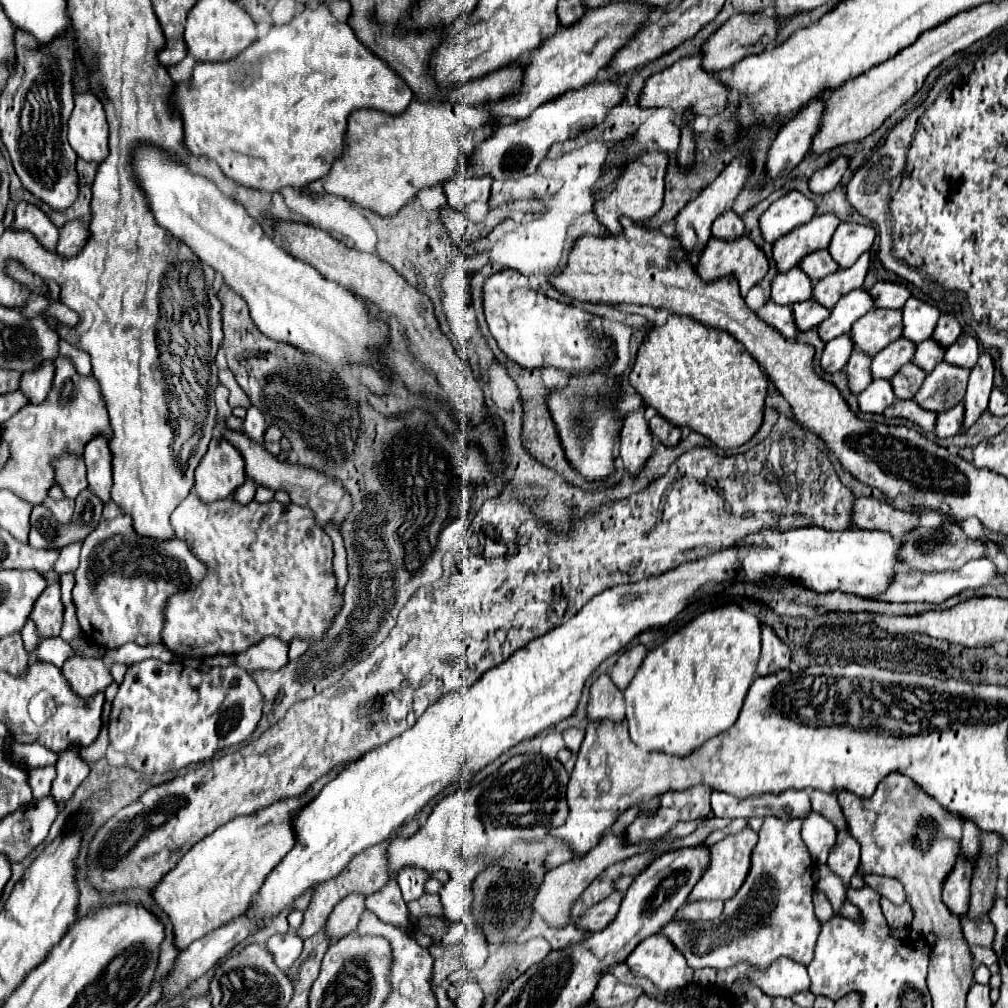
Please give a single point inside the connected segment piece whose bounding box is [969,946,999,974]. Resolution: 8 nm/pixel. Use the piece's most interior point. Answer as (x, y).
(986, 956)

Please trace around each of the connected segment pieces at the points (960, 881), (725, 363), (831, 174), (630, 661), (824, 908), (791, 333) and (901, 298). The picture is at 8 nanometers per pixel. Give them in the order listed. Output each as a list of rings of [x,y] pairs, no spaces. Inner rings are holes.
[[[959,856],[955,868],[947,876],[943,884],[943,902],[949,908],[949,912],[955,912],[955,916],[965,916],[969,912],[969,888],[971,888],[971,864]]]
[[[671,314],[663,326],[653,326],[647,332],[643,344],[639,346],[629,382],[639,392],[643,404],[657,410],[657,414],[663,416],[667,422],[679,428],[687,426],[703,434],[717,448],[723,450],[739,448],[741,444],[749,442],[763,422],[767,376],[759,368],[757,360],[731,334],[709,328],[687,316]]]
[[[837,158],[833,164],[825,166],[823,170],[815,172],[809,178],[809,190],[817,196],[823,196],[823,194],[831,192],[841,182],[845,170],[847,170],[847,158]]]
[[[633,646],[631,650],[627,650],[615,664],[615,668],[611,670],[611,680],[619,690],[625,690],[629,686],[629,682],[633,680],[637,668],[641,666],[643,658],[645,658],[647,650],[643,646]]]
[[[817,890],[817,892],[813,894],[813,904],[815,904],[815,916],[817,916],[821,922],[829,920],[829,915],[831,915],[831,903],[825,898],[823,892]]]
[[[767,302],[763,308],[755,310],[755,314],[789,340],[793,340],[799,334],[797,328],[795,328],[793,312],[791,312],[789,306],[779,306],[775,302]]]
[[[877,282],[869,294],[873,296],[873,306],[883,310],[899,310],[905,300],[911,296],[909,290],[903,284],[895,282]]]

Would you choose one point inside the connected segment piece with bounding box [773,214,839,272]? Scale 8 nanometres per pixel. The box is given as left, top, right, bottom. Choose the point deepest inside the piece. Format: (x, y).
(787, 252)

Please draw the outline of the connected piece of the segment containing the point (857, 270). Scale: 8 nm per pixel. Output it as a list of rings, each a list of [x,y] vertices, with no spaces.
[[[865,252],[851,268],[845,268],[845,270],[841,268],[833,272],[833,276],[825,276],[823,280],[819,280],[813,286],[813,300],[823,304],[827,310],[831,310],[841,296],[863,286],[867,268],[869,268],[869,254]]]

